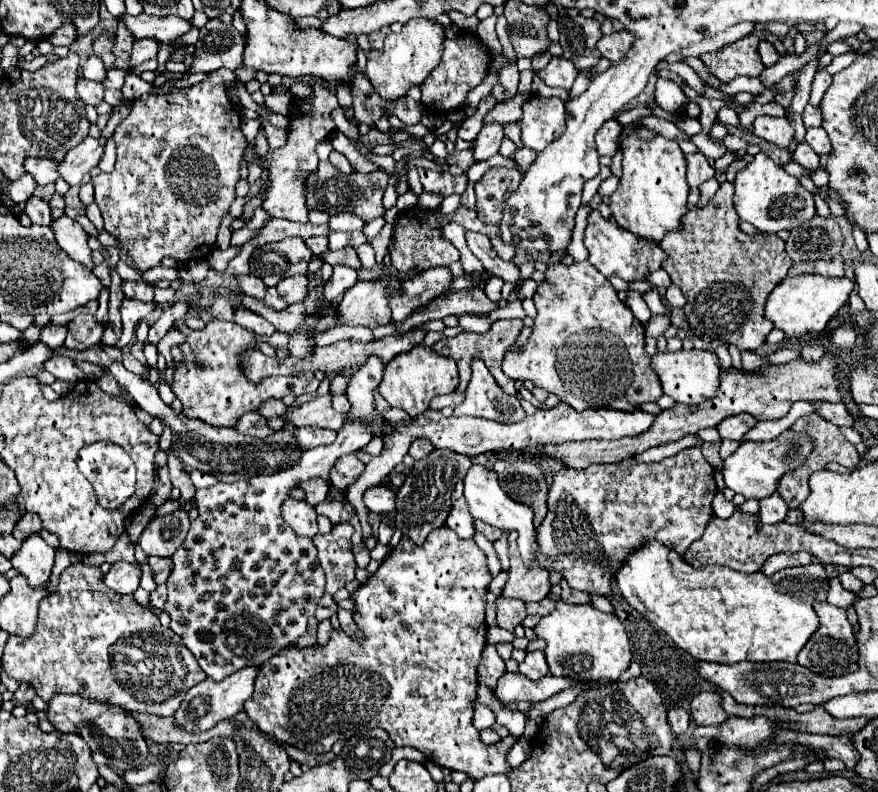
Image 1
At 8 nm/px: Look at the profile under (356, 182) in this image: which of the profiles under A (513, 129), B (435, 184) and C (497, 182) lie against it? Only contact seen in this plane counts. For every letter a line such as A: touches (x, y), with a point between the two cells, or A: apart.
A: apart
B: apart
C: apart

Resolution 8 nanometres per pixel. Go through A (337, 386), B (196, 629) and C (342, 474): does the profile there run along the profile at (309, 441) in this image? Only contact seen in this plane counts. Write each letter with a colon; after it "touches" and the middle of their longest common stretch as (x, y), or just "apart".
A: apart
B: touches (322, 445)
C: apart

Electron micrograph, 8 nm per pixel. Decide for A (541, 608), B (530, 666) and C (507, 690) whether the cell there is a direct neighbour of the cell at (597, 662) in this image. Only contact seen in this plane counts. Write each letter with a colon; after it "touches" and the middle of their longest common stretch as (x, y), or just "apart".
A: touches (552, 609)
B: touches (546, 660)
C: touches (563, 676)

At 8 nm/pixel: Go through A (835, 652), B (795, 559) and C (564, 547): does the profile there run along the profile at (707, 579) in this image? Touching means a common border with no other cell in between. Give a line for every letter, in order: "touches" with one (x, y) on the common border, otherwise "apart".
A: touches (816, 629)
B: touches (784, 568)
C: touches (641, 544)

